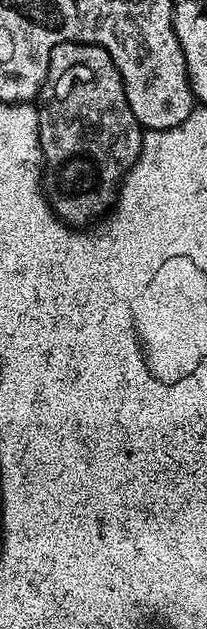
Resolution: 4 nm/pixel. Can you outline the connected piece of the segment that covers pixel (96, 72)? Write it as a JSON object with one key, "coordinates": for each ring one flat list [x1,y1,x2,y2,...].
{"coordinates":[[66,42,54,46,38,111,42,191,59,220,83,229,115,205,120,181,136,165,144,141,114,58,97,44]]}

